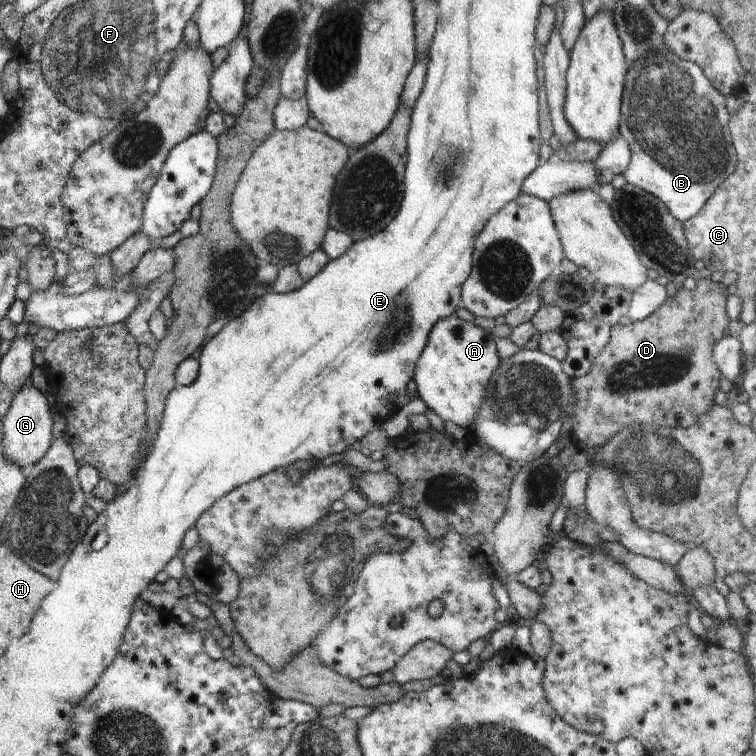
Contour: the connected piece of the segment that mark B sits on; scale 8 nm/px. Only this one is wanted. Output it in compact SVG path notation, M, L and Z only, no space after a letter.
M662 44L658 52L652 52L628 66L623 86L620 128L622 138L630 148L630 162L623 175L627 186L632 185L655 196L664 203L670 214L681 223L700 212L716 188L736 168L737 156L729 130L726 97L702 72L698 64L682 60L668 46Z

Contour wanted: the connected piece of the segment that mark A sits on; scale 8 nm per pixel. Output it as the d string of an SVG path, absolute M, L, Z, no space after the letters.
M456 314L440 319L430 331L416 364L413 379L417 396L442 420L471 430L476 416L479 416L480 404L484 402L488 380L501 362L496 342L491 331L480 328L474 322L464 321Z

